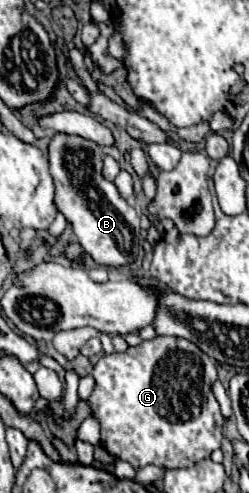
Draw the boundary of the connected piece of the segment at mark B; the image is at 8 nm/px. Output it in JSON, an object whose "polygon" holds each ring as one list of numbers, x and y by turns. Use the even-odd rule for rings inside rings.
{"polygon":[[55,134,49,142,49,174,55,182,55,208,71,224,77,242,99,264,125,266,131,264,141,252,139,216,119,196,113,182,103,176,103,152,101,148,75,134]]}

